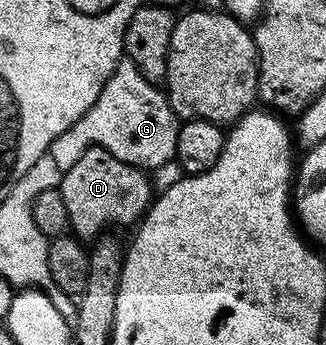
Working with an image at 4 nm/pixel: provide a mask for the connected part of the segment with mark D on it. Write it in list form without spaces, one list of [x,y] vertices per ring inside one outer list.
[[[92,146],[75,164],[63,171],[58,187],[66,204],[71,233],[80,240],[96,240],[111,226],[132,226],[143,219],[154,201],[154,187],[149,175],[137,166],[118,160],[106,148]]]

